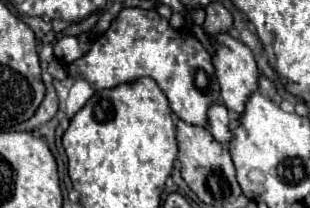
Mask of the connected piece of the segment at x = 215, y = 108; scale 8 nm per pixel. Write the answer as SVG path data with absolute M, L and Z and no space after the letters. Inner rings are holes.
M212 105L208 109L208 121L210 121L210 127L208 131L214 135L214 139L218 139L220 143L228 145L232 141L232 131L228 127L228 109L224 105Z

